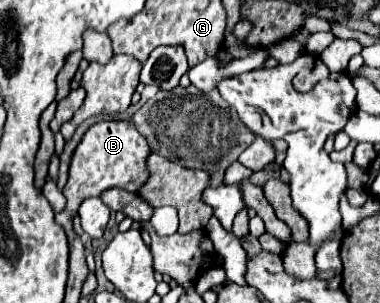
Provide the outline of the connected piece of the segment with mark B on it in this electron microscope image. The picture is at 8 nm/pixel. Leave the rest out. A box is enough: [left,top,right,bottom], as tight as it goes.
[55,121,151,229]

